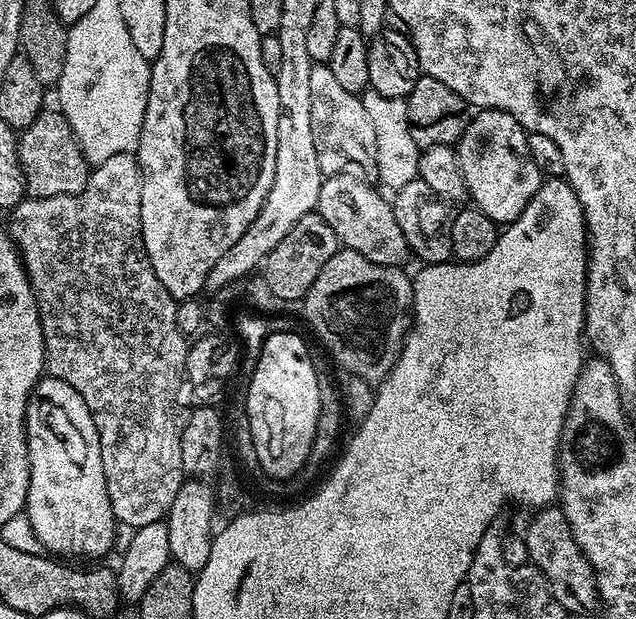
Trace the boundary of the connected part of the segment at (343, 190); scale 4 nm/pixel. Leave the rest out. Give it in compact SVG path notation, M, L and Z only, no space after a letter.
M329 177L324 180L319 193L316 214L331 225L338 240L348 250L357 251L367 261L375 261L384 267L401 267L411 252L403 237L403 229L399 229L399 221L395 221L392 202L384 199L379 192L367 184L361 183L357 191L349 177Z

